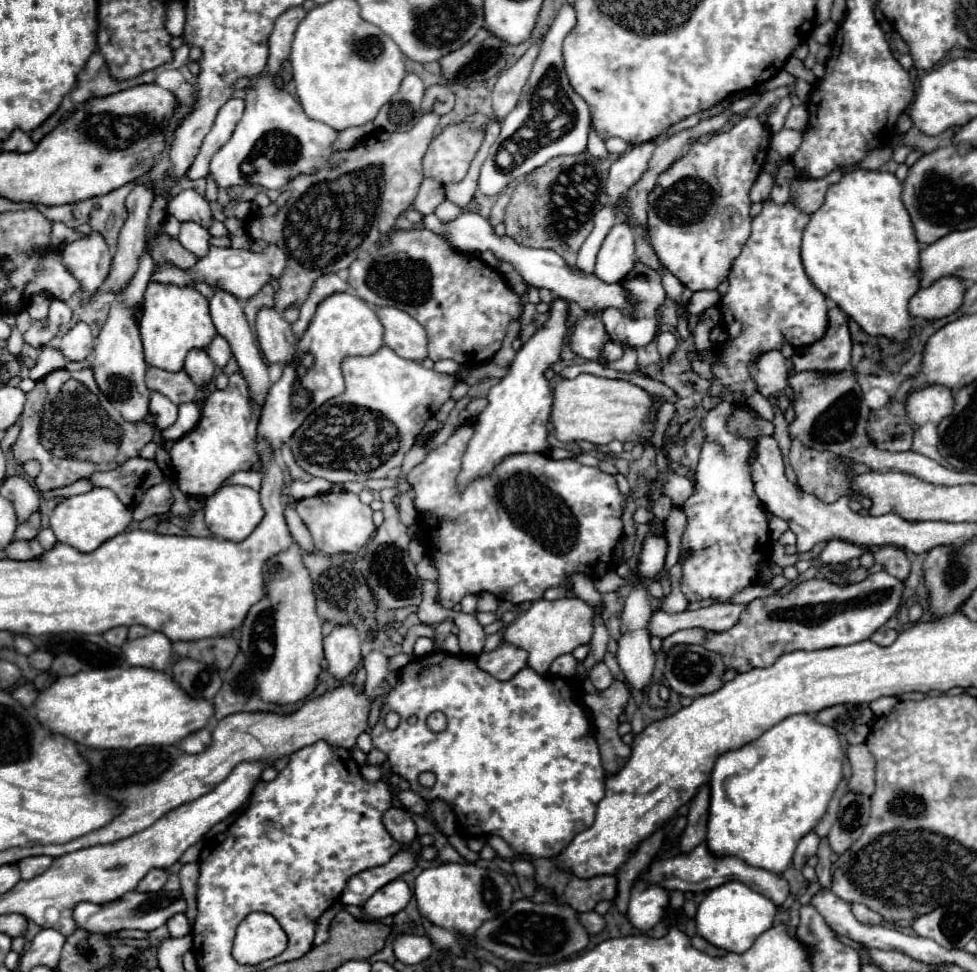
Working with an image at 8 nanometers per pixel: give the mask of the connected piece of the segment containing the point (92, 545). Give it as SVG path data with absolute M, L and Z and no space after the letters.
M93 488L87 494L63 498L49 518L57 540L77 548L79 552L93 552L111 536L117 536L123 530L127 530L131 520L133 520L131 508L121 504L121 500L109 488Z

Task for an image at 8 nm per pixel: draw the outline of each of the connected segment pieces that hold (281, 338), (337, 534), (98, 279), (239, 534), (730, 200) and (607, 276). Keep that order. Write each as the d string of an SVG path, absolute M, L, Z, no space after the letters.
M261 308L257 312L257 340L267 362L287 364L295 352L297 338L291 332L291 324L275 308Z
M329 492L313 498L303 498L297 502L297 512L307 524L315 540L315 548L329 556L335 556L341 552L357 554L367 544L367 540L371 540L375 532L375 526L371 520L371 514L373 514L371 506L363 504L359 496L353 492L339 492L339 494Z
M91 232L63 248L63 262L67 270L81 282L83 302L87 302L109 274L113 248L107 246L99 232Z
M239 484L221 486L205 500L203 512L207 528L217 538L231 542L245 540L263 518L259 494L253 488Z
M743 116L733 124L727 132L713 134L707 142L693 142L691 150L675 160L663 174L657 178L657 186L649 194L649 236L651 244L661 260L661 264L681 280L683 286L695 290L715 290L731 268L731 260L739 254L743 240L747 240L747 232L751 232L751 216L749 216L749 190L759 176L767 148L769 148L771 130L761 124L759 118Z
M627 222L615 224L601 244L593 274L607 284L621 282L623 276L631 272L633 262L635 262L633 228Z

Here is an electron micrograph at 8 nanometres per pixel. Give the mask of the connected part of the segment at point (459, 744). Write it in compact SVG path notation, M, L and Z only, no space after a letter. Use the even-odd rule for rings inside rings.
M435 652L423 658L415 658L411 660L401 672L399 672L399 682L397 686L387 694L387 698L383 700L383 708L381 708L381 716L379 722L373 728L373 746L383 750L391 762L391 768L395 774L399 774L401 778L409 780L411 790L419 792L425 800L435 800L439 796L443 796L443 800L451 800L451 804L455 804L455 814L457 814L457 822L459 828L465 836L501 836L517 854L529 854L529 856L537 856L537 858L555 858L579 832L587 830L593 820L595 820L595 810L599 800L605 794L605 770L601 766L601 756L599 756L599 748L595 744L595 738L591 734L591 724L589 718L583 710L583 706L577 700L577 692L573 682L569 682L567 678L561 676L539 676L537 672L533 672L531 668L523 668L519 674L515 674L511 680L501 682L495 680L491 674L483 672L477 668L475 658L471 656L453 656L453 654L443 654L443 652ZM441 710L447 716L447 728L443 732L431 732L427 726L427 716L431 712ZM389 712L397 712L401 716L399 726L395 730L389 730L385 726L385 716ZM423 770L431 770L435 774L435 786L433 788L423 788L419 784L419 774Z

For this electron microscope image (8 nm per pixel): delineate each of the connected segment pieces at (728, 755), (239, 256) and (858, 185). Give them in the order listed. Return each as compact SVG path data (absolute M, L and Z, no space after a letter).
M813 714L789 716L763 732L757 740L721 754L713 766L709 782L711 802L707 844L711 844L719 856L733 854L751 866L781 874L791 864L797 842L825 816L827 804L841 780L841 764L843 750L835 728L819 724Z
M265 246L263 252L249 252L249 250L233 250L233 248L209 248L209 254L203 258L197 258L197 262L191 268L179 268L171 262L159 264L155 266L153 274L151 274L151 282L159 282L159 284L171 284L171 286L193 286L197 282L205 282L213 288L223 288L225 292L237 296L239 300L249 300L251 296L255 296L267 282L269 278L279 278L283 268L285 268L287 256L283 250L275 248L275 246Z
M855 170L855 172L849 172L843 176L841 182L833 184L829 190L827 190L827 196L825 196L825 204L815 212L811 214L811 220L805 228L805 234L803 234L803 248L801 248L801 258L803 258L803 266L805 266L805 272L809 276L809 280L831 300L837 302L837 306L849 316L853 318L867 334L871 336L887 336L895 342L905 342L913 330L913 318L907 310L907 304L909 304L909 298L919 290L919 252L921 252L921 244L917 242L917 236L915 236L915 228L911 224L911 218L909 218L909 212L907 208L903 206L901 202L901 182L895 178L895 174L891 172L873 172L873 170Z

